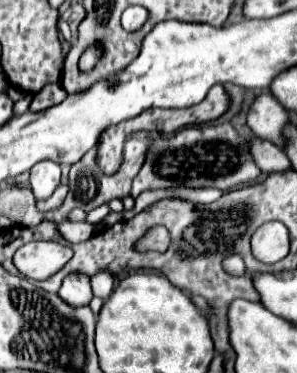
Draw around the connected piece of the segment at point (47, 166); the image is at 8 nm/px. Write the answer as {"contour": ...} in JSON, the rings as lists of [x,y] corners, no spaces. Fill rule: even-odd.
{"contour":[[[43,160],[31,168],[31,190],[37,200],[45,200],[61,182],[61,166],[53,160]]]}

